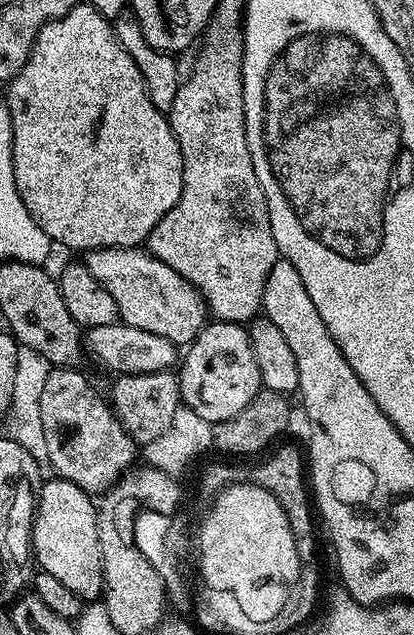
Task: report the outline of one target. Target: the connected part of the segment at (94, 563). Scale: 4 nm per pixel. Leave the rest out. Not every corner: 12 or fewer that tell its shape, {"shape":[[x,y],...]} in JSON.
{"shape":[[52,478],[31,552],[83,602],[105,587],[94,497]]}

